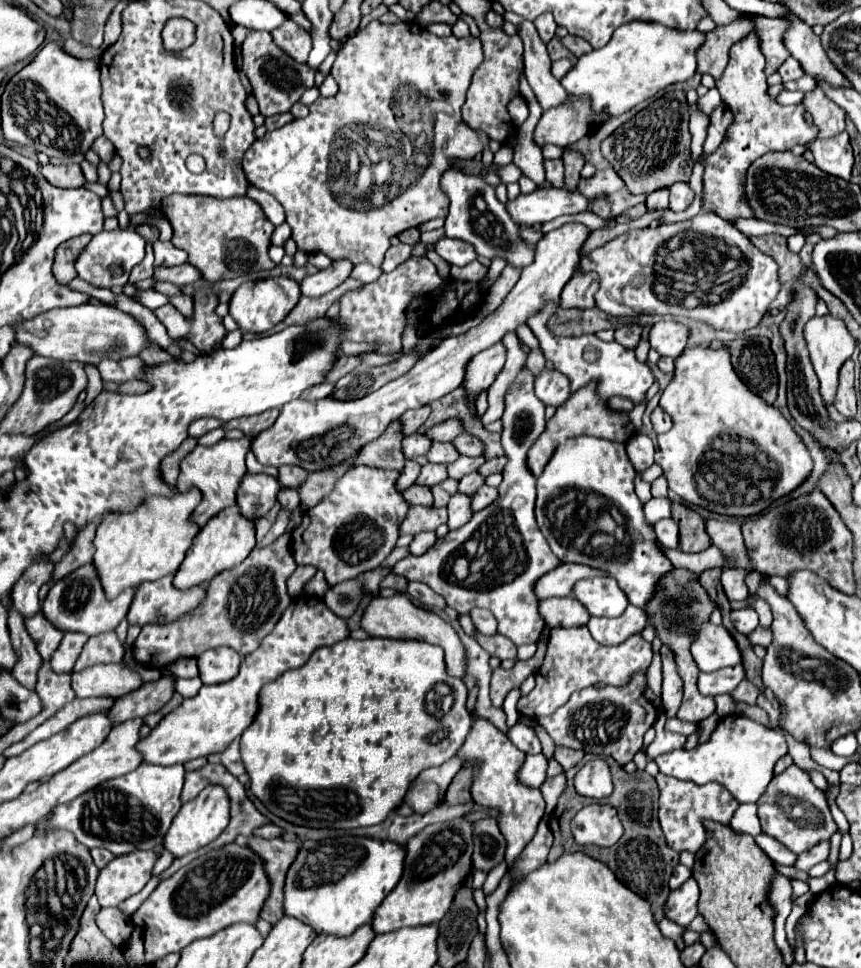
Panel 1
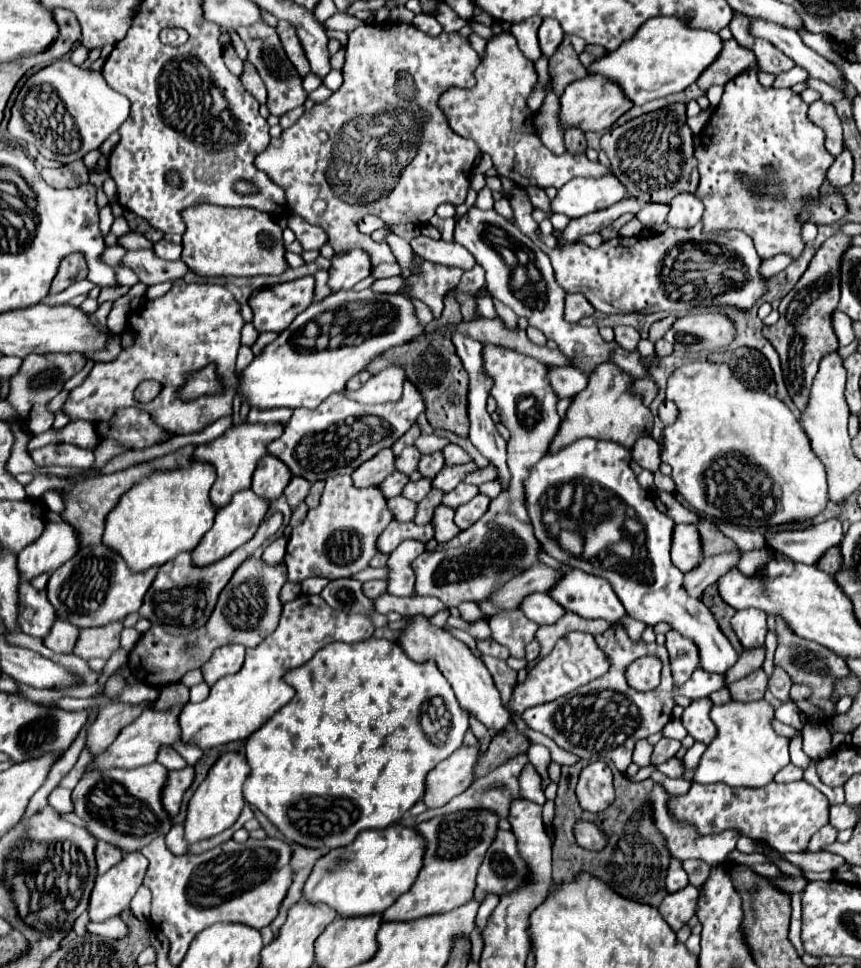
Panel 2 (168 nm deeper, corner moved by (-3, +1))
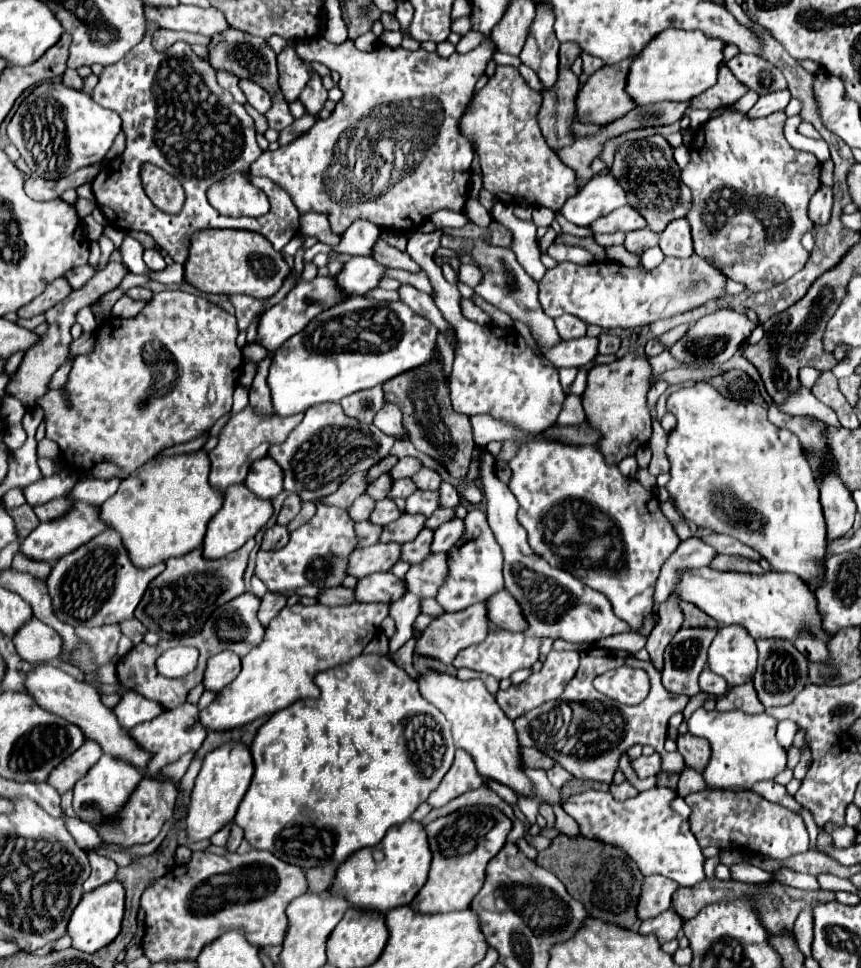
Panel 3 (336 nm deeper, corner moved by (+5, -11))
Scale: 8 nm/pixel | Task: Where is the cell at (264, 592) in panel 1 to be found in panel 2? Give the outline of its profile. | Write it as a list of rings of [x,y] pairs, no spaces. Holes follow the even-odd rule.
[[[249,558],[237,568],[229,584],[223,588],[207,624],[195,630],[191,636],[171,636],[159,626],[151,626],[145,634],[141,634],[135,648],[129,652],[127,668],[131,676],[141,684],[161,688],[167,684],[177,684],[189,670],[201,668],[203,662],[211,658],[211,652],[215,648],[221,648],[231,642],[243,644],[247,648],[257,646],[277,628],[281,614],[279,590],[285,582],[287,570],[283,564],[267,566],[263,560]]]

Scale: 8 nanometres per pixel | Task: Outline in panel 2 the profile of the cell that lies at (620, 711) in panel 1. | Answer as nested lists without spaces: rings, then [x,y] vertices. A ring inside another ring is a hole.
[[[613,624],[607,632],[595,636],[595,642],[607,654],[607,660],[611,660],[611,670],[607,670],[603,678],[589,682],[587,686],[581,686],[579,690],[573,690],[573,694],[565,694],[563,698],[557,698],[555,702],[545,702],[543,706],[535,706],[521,714],[527,728],[549,736],[551,740],[555,740],[559,748],[583,760],[609,758],[617,770],[625,772],[627,766],[631,764],[635,742],[655,732],[661,732],[663,726],[671,720],[675,696],[687,696],[695,700],[695,698],[705,698],[711,692],[725,686],[723,674],[711,674],[701,668],[697,668],[683,686],[675,686],[669,672],[667,650],[655,642],[653,644],[631,642],[623,626]],[[649,654],[657,656],[663,662],[661,686],[657,686],[653,692],[637,692],[627,686],[623,672],[625,672],[625,666],[629,666],[635,658],[649,656]]]

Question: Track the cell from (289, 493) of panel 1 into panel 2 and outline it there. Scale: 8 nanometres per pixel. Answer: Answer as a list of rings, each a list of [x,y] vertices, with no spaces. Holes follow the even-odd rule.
[[[273,514],[269,520],[261,522],[261,526],[255,532],[255,536],[251,538],[251,542],[243,544],[231,556],[227,556],[219,562],[213,562],[211,566],[195,566],[191,560],[191,554],[179,554],[179,558],[173,558],[171,562],[167,562],[167,566],[159,568],[155,582],[151,584],[151,588],[145,594],[139,614],[143,618],[151,620],[153,624],[161,626],[165,632],[169,632],[173,636],[187,636],[187,634],[195,632],[209,620],[221,590],[227,586],[227,582],[231,580],[231,574],[235,574],[237,566],[243,564],[243,560],[251,558],[255,554],[255,550],[281,528],[281,524],[283,524],[283,516]]]

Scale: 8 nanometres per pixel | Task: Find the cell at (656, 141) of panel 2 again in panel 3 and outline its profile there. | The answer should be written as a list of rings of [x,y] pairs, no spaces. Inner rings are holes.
[[[661,134],[617,146],[609,174],[627,192],[627,204],[635,208],[655,232],[663,232],[671,220],[687,216],[691,208],[691,192],[681,180],[681,170],[673,158],[671,144]]]

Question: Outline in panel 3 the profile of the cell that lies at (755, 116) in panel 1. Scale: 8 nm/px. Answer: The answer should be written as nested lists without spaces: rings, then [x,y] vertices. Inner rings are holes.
[[[719,108],[719,116],[711,118],[697,132],[693,132],[693,146],[689,146],[691,162],[681,172],[683,182],[693,194],[693,206],[687,220],[693,232],[695,252],[709,262],[715,262],[727,278],[741,282],[747,290],[755,292],[789,280],[809,258],[809,252],[801,246],[801,238],[813,230],[807,210],[811,196],[821,186],[821,162],[811,152],[791,148],[783,136],[785,118],[785,110],[773,112],[765,118],[749,118],[745,112]]]

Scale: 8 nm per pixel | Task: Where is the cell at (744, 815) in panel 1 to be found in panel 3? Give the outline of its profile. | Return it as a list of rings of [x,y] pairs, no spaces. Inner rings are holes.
[[[655,786],[651,790],[639,792],[639,796],[631,800],[617,802],[609,792],[587,790],[571,796],[563,808],[577,820],[579,830],[585,836],[623,846],[623,850],[627,850],[627,854],[637,862],[643,876],[661,874],[675,880],[679,886],[693,886],[705,878],[705,856],[689,830],[689,822],[671,810],[669,802],[675,796],[675,788]]]

